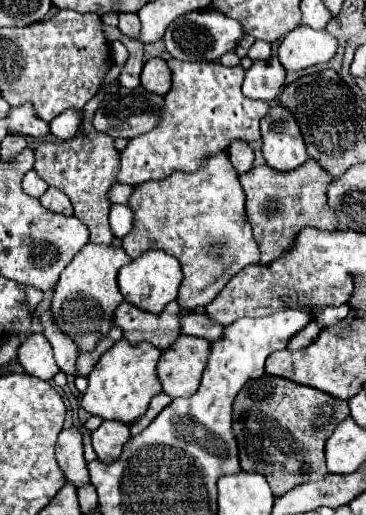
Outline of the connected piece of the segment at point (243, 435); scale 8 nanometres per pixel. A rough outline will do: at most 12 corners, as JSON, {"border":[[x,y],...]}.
{"border":[[282,377],[234,401],[240,467],[276,497],[328,475],[348,403]]}

